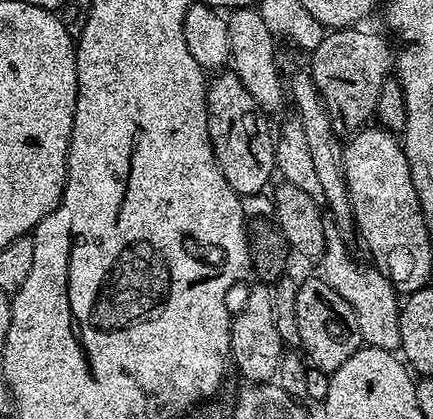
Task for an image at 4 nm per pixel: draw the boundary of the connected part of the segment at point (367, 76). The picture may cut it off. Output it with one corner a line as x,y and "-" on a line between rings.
364,27
325,32
320,46
310,53
310,76
337,131
359,130
375,118
378,95
382,95
382,87
394,69
393,50
388,50
387,43
378,34
360,28

